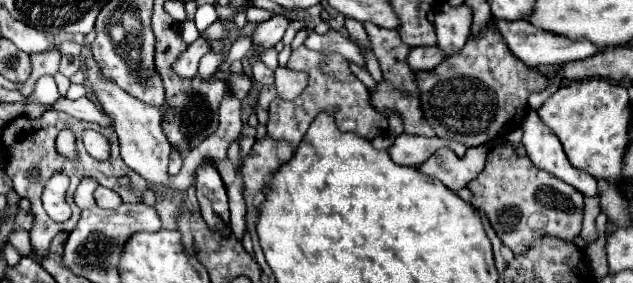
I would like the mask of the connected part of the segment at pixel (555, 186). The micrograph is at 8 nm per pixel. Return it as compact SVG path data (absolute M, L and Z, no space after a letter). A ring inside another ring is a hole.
M510 144L492 148L486 168L466 188L472 192L470 204L486 214L502 244L514 254L524 254L534 238L556 236L572 242L580 236L582 194L560 178L536 168L528 156L516 156Z

